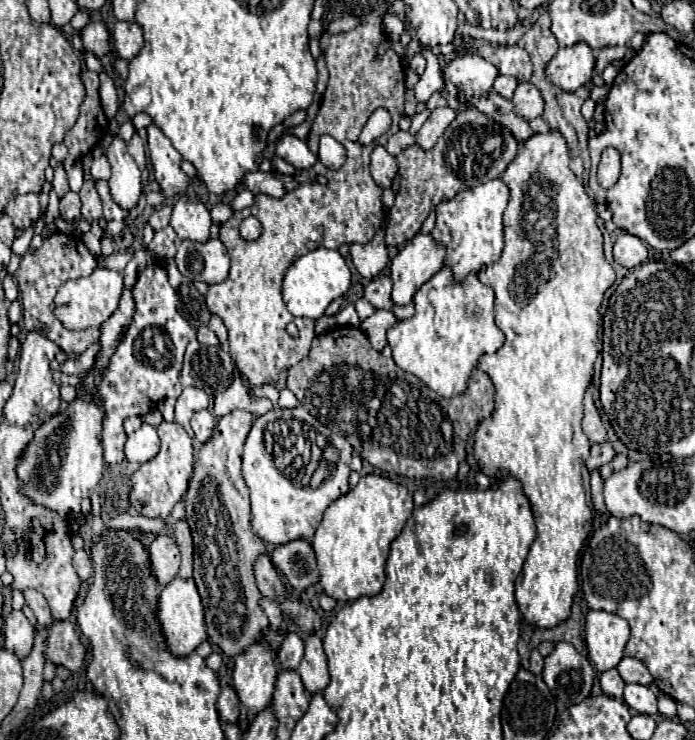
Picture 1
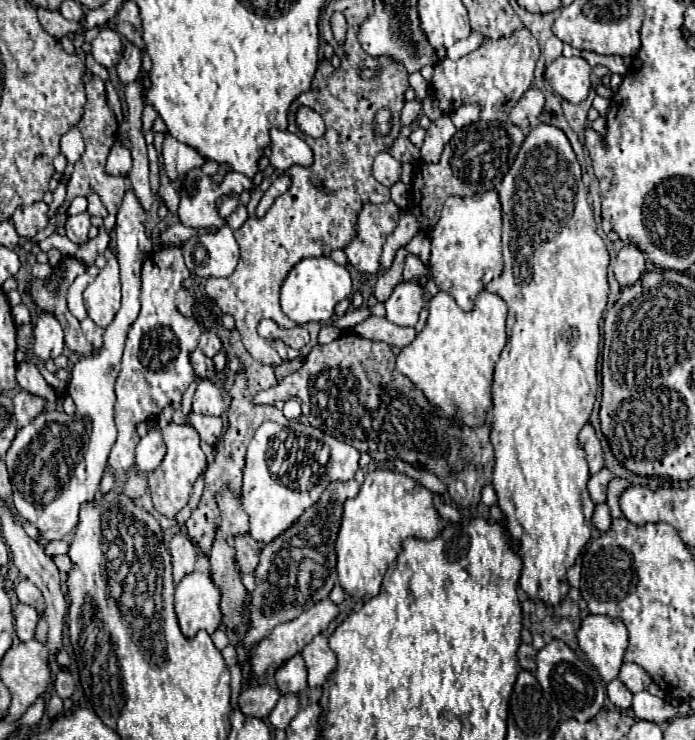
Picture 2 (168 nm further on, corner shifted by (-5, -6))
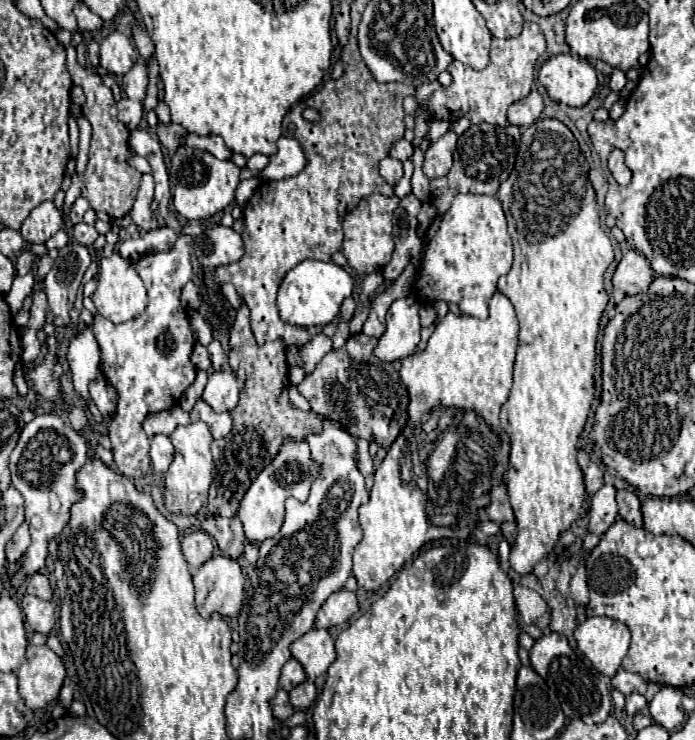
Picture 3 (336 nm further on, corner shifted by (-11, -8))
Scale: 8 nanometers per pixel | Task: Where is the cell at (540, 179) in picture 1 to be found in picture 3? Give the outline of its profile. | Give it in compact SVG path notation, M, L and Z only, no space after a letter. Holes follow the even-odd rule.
M538 119L536 123L532 123L530 127L522 129L522 141L520 141L520 151L516 157L516 165L510 173L510 177L500 185L498 189L498 199L502 201L506 219L508 219L508 231L514 243L514 263L512 269L508 271L506 277L502 277L498 281L498 291L502 291L514 305L518 321L520 321L520 343L518 343L518 351L516 351L516 361L514 361L514 385L510 391L508 401L502 407L500 413L500 421L502 421L502 429L508 433L510 441L512 441L512 453L510 453L510 467L508 467L508 495L510 495L510 503L516 515L516 525L518 525L518 535L516 535L516 545L510 551L510 567L520 573L526 575L532 571L532 567L542 559L542 557L550 557L550 551L554 551L554 547L558 545L558 535L568 529L574 519L578 519L582 505L586 501L586 489L584 489L584 479L576 461L576 453L578 453L578 437L584 429L584 423L588 419L590 413L590 405L594 399L594 357L596 357L596 337L598 337L598 323L602 317L602 311L606 309L608 303L608 295L604 291L604 273L608 269L608 265L614 259L614 249L610 243L610 237L606 235L606 231L600 225L598 219L598 209L596 209L596 195L592 189L592 183L588 179L588 161L582 155L576 137L572 135L572 131L558 119Z

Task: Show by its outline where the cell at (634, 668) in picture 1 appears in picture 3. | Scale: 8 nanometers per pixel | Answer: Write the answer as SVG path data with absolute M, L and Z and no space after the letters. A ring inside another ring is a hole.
M620 669L614 677L612 677L612 687L616 687L622 695L630 695L630 693L640 693L644 695L646 693L646 681L636 675L636 673L630 673L630 671L624 671Z

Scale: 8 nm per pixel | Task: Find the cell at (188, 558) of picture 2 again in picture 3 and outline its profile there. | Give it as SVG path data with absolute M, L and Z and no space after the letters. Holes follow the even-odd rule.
M192 531L182 539L182 551L192 567L204 565L214 551L214 541L206 531Z

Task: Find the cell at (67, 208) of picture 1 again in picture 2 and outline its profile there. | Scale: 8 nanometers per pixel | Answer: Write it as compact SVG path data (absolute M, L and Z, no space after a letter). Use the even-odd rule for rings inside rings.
M88 213L70 215L64 229L66 229L66 237L70 241L74 241L76 245L86 243L88 241L88 229L90 229L90 215Z

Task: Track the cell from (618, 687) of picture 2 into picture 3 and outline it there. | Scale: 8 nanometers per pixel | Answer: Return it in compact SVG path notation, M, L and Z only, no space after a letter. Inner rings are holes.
M632 693L632 695L626 697L626 713L628 713L630 717L634 717L636 713L640 713L642 709L646 709L646 699L644 699L642 695Z

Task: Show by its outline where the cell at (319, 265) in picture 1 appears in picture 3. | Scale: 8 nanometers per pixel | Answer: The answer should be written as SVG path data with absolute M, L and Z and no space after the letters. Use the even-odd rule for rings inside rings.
M306 259L302 263L298 263L294 269L290 269L286 273L286 277L282 279L280 289L278 289L276 307L278 307L280 319L284 323L306 327L306 329L318 327L318 325L324 327L338 317L340 305L346 297L352 295L352 289L354 289L352 277L336 263Z

